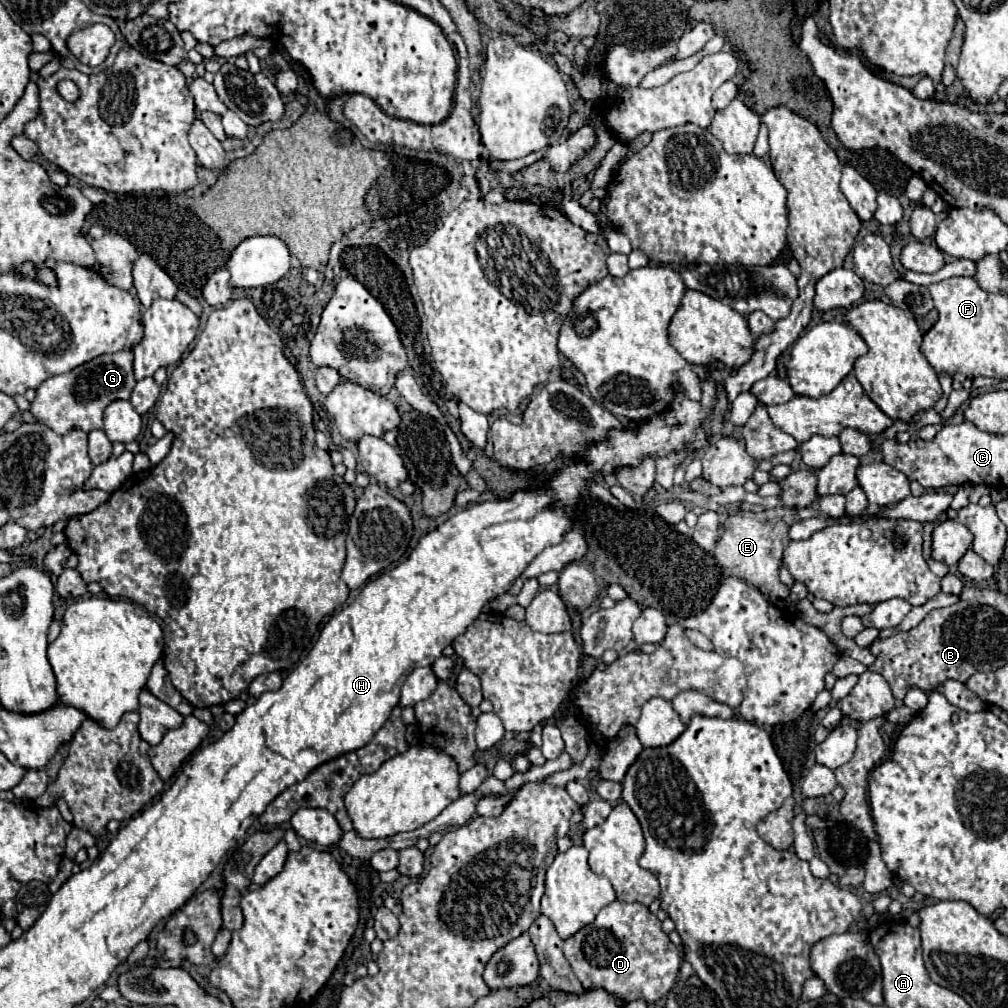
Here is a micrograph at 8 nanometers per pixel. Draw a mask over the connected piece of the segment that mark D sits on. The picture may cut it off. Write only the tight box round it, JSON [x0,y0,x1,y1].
[563,901,681,1005]

